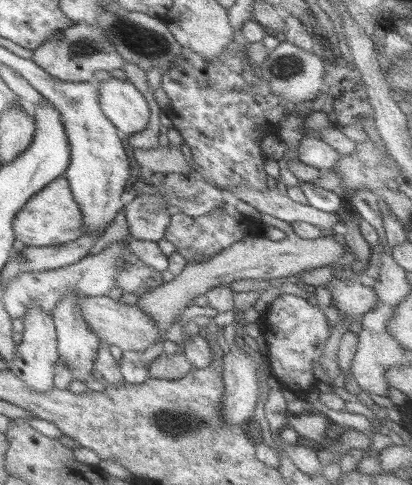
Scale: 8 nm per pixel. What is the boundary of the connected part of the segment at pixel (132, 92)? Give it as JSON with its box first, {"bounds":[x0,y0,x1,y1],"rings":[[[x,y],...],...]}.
{"bounds":[99,78,151,136],"rings":[[[114,78],[99,82],[99,110],[127,136],[143,131],[151,116],[141,93],[127,80]]]}

